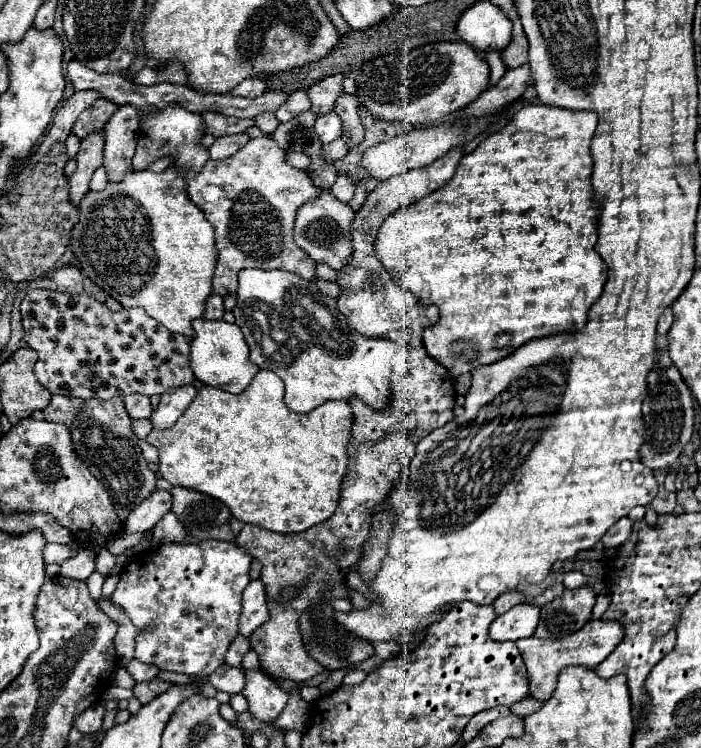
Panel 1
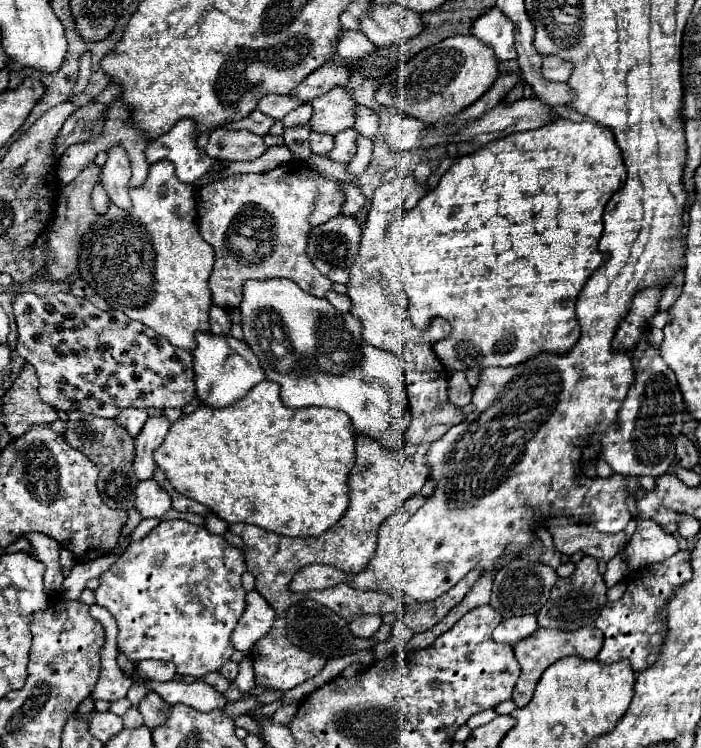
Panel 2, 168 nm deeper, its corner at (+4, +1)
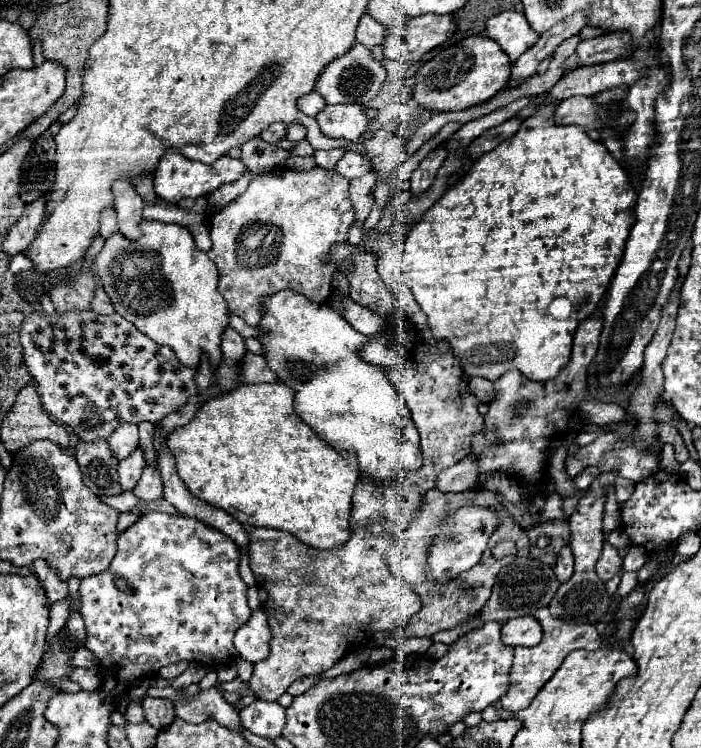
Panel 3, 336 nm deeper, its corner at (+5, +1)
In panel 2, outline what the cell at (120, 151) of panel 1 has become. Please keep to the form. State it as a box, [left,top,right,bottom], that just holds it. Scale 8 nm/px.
[100,144,130,210]

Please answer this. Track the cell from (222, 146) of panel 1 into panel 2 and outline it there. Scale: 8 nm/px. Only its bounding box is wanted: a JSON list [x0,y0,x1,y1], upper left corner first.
[206,128,266,160]

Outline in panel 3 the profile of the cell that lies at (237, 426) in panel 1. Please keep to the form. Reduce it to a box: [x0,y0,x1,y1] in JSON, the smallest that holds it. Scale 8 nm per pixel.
[169,384,359,550]

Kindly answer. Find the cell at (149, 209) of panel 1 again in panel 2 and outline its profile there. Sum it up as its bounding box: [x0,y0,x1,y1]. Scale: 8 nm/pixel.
[80,160,214,350]

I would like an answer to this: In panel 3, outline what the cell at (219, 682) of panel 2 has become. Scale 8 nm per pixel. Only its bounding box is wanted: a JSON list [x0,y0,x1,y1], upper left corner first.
[147,686,241,732]

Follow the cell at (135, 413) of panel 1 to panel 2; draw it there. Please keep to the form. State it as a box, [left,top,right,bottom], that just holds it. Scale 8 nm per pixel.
[116,408,148,436]

